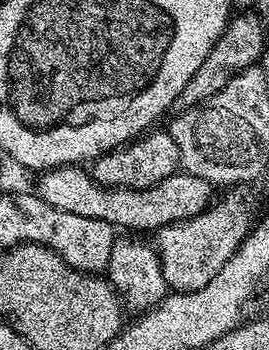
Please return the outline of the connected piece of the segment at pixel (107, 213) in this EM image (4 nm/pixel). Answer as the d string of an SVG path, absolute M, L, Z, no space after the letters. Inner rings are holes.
M80 165L57 166L46 170L35 186L39 197L55 208L63 208L63 212L75 212L75 216L91 216L95 220L107 220L114 228L125 232L156 232L163 226L173 222L182 222L191 216L199 216L208 210L214 201L214 183L203 180L199 176L191 176L178 172L167 176L167 180L159 180L159 184L148 186L142 190L131 190L127 186L102 186L96 182L92 173Z

